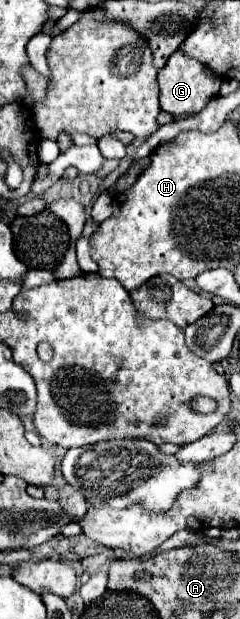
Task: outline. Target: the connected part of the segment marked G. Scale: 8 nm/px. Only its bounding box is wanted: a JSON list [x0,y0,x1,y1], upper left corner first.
[157,52,221,116]

